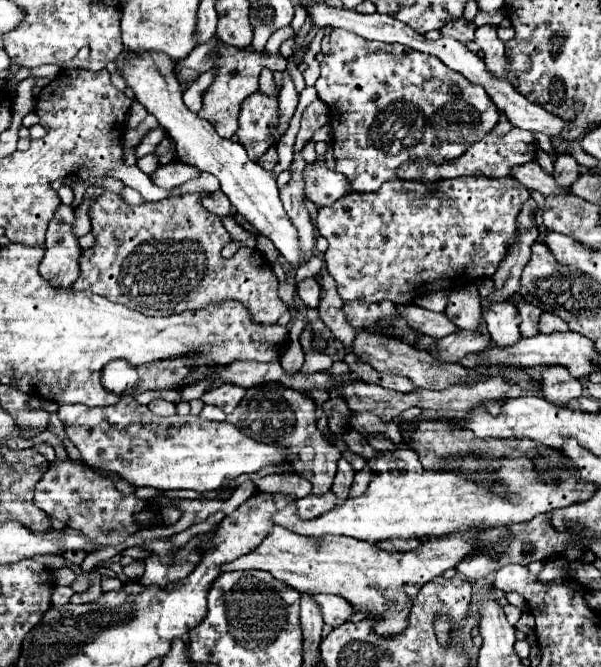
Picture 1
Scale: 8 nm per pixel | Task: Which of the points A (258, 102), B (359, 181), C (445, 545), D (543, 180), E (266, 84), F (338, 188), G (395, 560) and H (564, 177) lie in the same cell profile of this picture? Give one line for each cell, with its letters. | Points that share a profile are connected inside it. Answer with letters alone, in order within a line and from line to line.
A
B
C G
D
E
F
H

